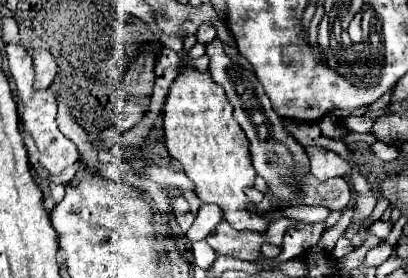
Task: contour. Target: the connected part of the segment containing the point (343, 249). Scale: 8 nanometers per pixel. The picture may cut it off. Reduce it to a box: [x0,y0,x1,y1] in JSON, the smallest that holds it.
[332,237,354,260]

